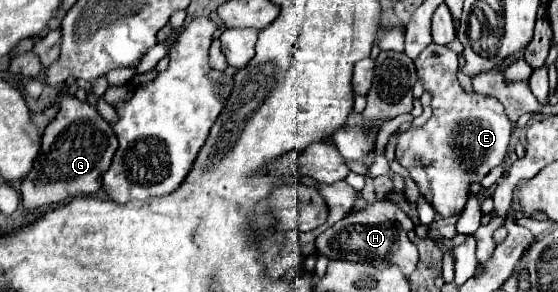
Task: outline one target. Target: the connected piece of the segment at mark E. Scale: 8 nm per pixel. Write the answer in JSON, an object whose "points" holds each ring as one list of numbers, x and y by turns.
{"points":[[431,42,421,54,415,58,417,78,423,82,423,90,431,94,431,120,421,128,409,128,399,134,395,158,409,172,409,178,417,184,419,194,435,208,441,218,449,218,453,214,461,214,469,196,469,186,473,182,481,182,505,156,509,138,511,138,511,122,503,112,503,104,493,96,481,96,477,92,465,92,457,82,457,54,447,46,439,46]]}

